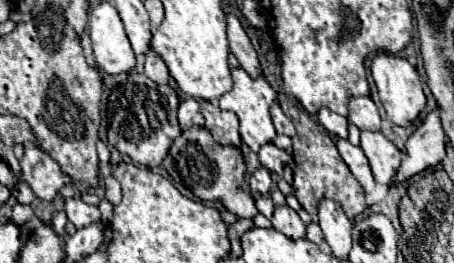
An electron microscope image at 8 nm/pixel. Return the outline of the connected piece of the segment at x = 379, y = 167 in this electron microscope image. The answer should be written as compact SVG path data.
M361 130L361 148L371 164L375 182L391 184L391 176L397 172L403 154L381 132L369 130Z

